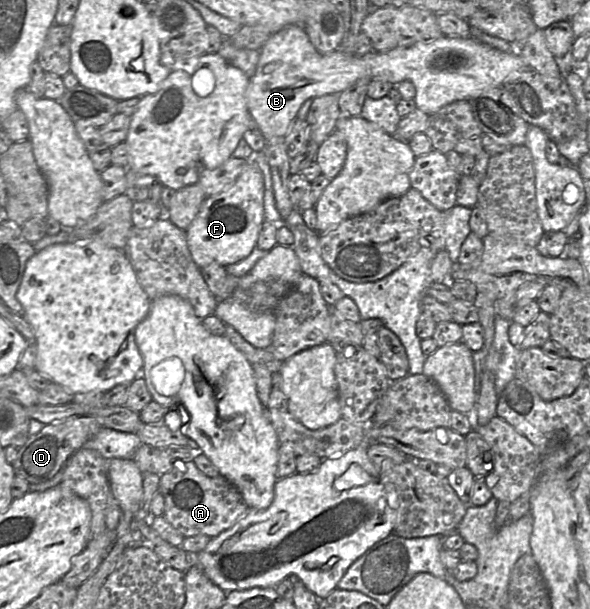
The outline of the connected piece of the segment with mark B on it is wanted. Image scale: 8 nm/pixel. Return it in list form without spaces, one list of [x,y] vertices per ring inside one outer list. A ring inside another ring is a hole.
[[[288,25],[273,33],[260,49],[256,71],[250,77],[245,91],[247,109],[249,116],[257,122],[265,141],[273,137],[284,137],[297,118],[298,110],[307,99],[329,94],[340,94],[357,80],[367,77],[371,80],[388,81],[396,88],[404,80],[411,81],[416,88],[414,101],[417,108],[430,116],[449,103],[458,100],[471,100],[487,90],[501,87],[502,81],[511,72],[527,68],[520,56],[520,47],[512,46],[512,51],[503,52],[479,42],[473,37],[456,38],[443,35],[435,40],[419,42],[387,52],[372,51],[363,56],[342,49],[321,54],[312,45],[303,27]]]

